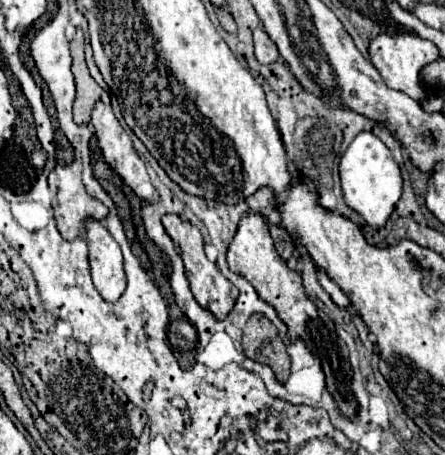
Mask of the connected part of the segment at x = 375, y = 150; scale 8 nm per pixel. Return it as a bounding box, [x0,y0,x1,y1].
[339,132,403,228]

